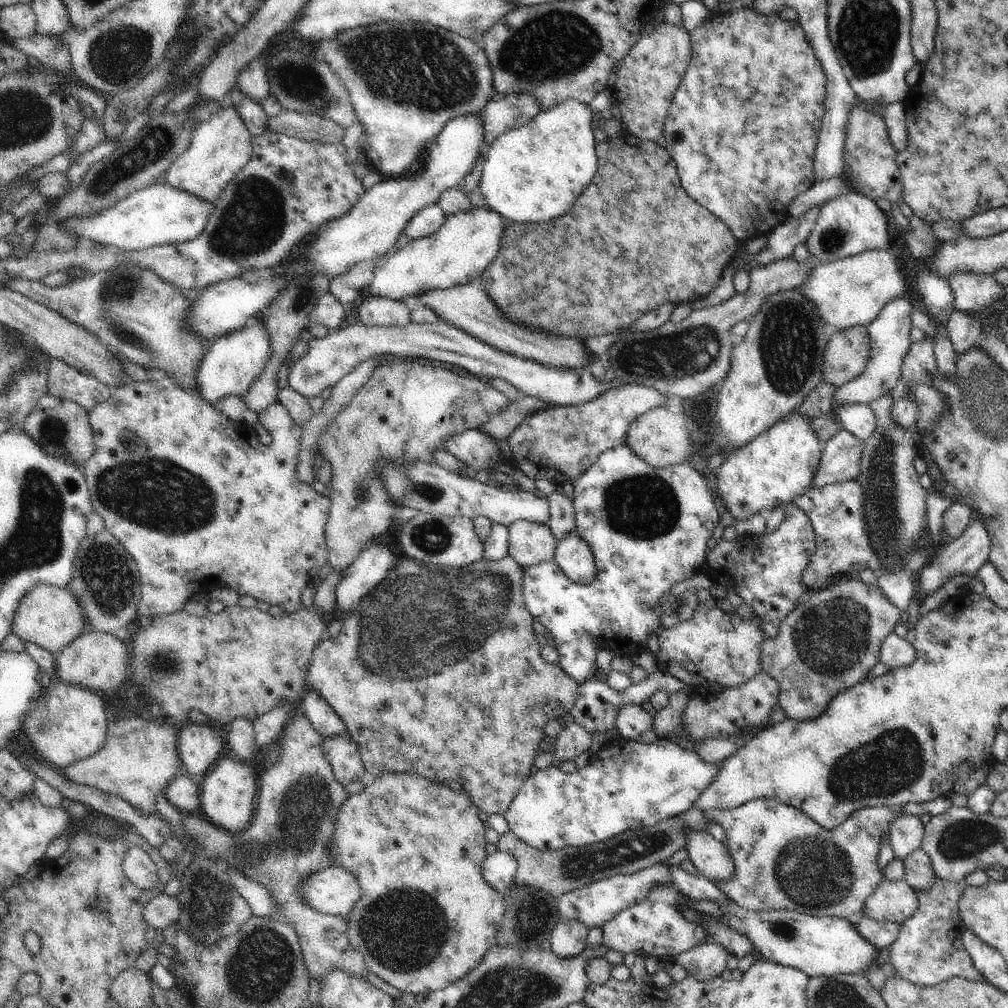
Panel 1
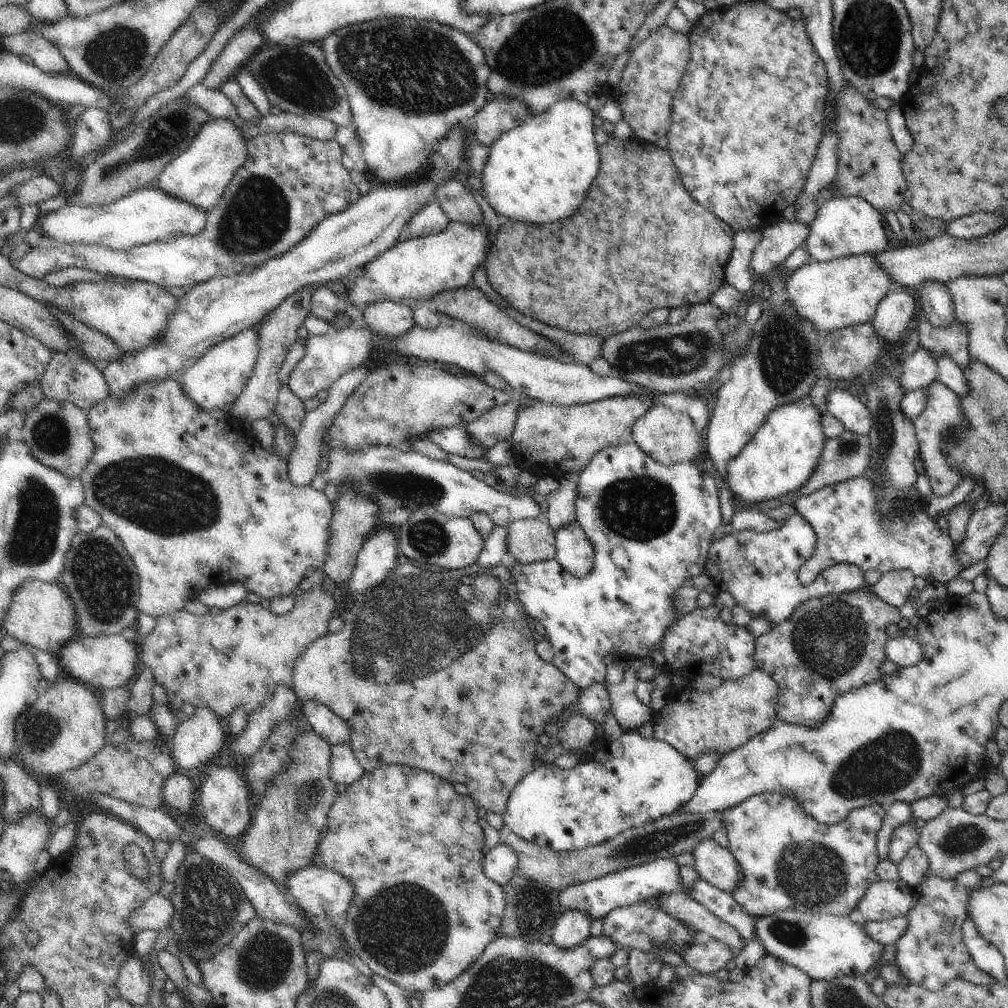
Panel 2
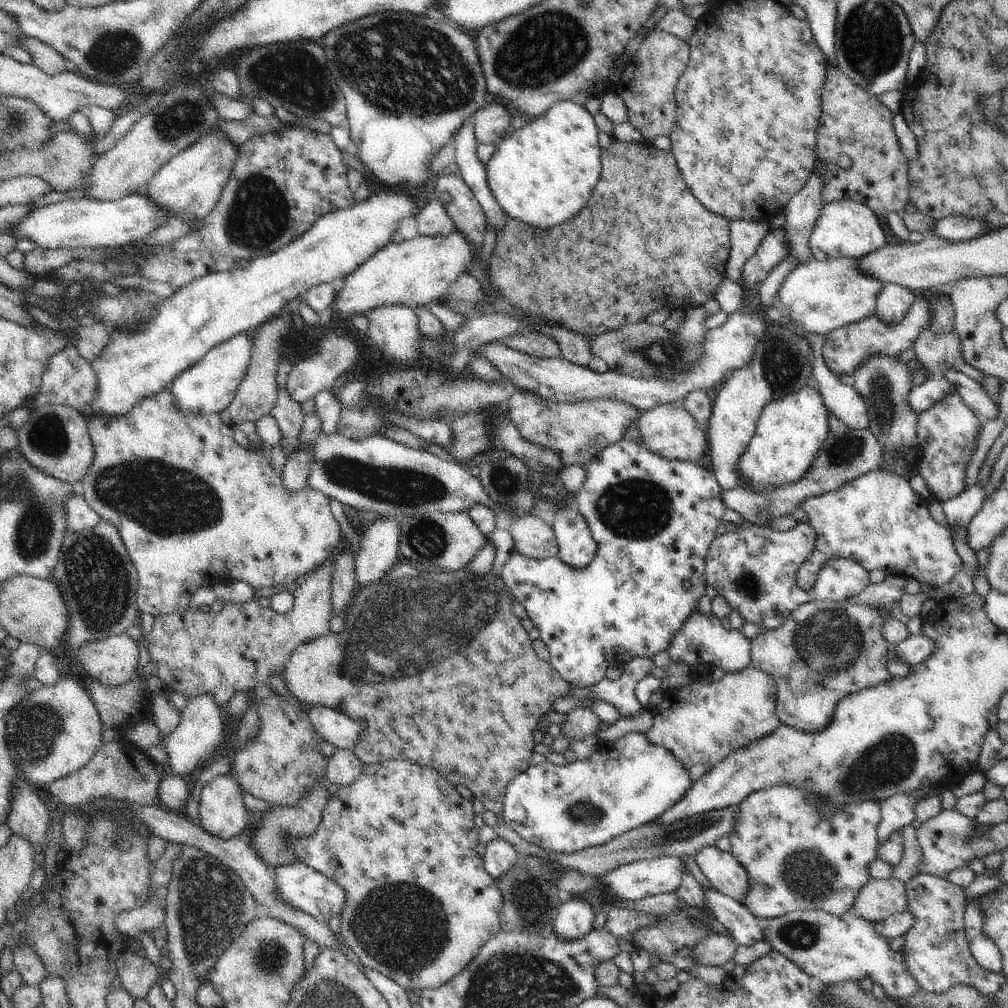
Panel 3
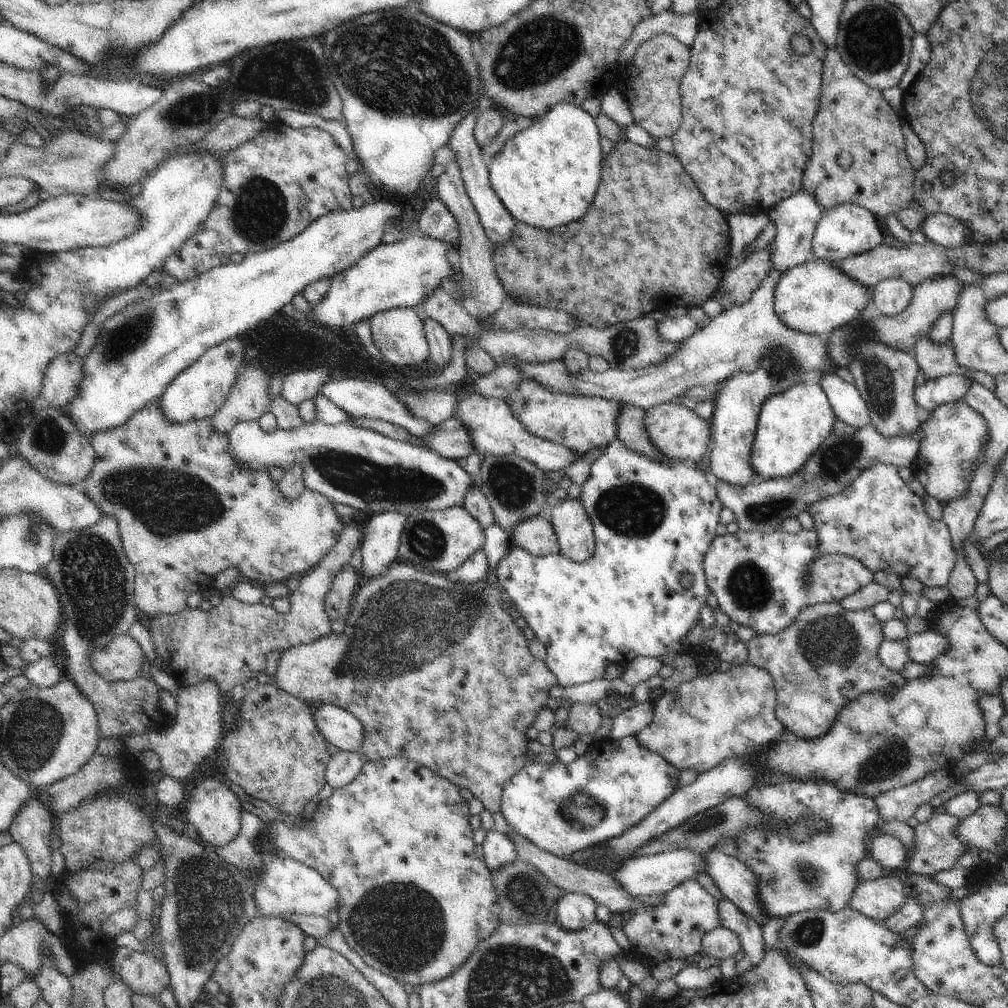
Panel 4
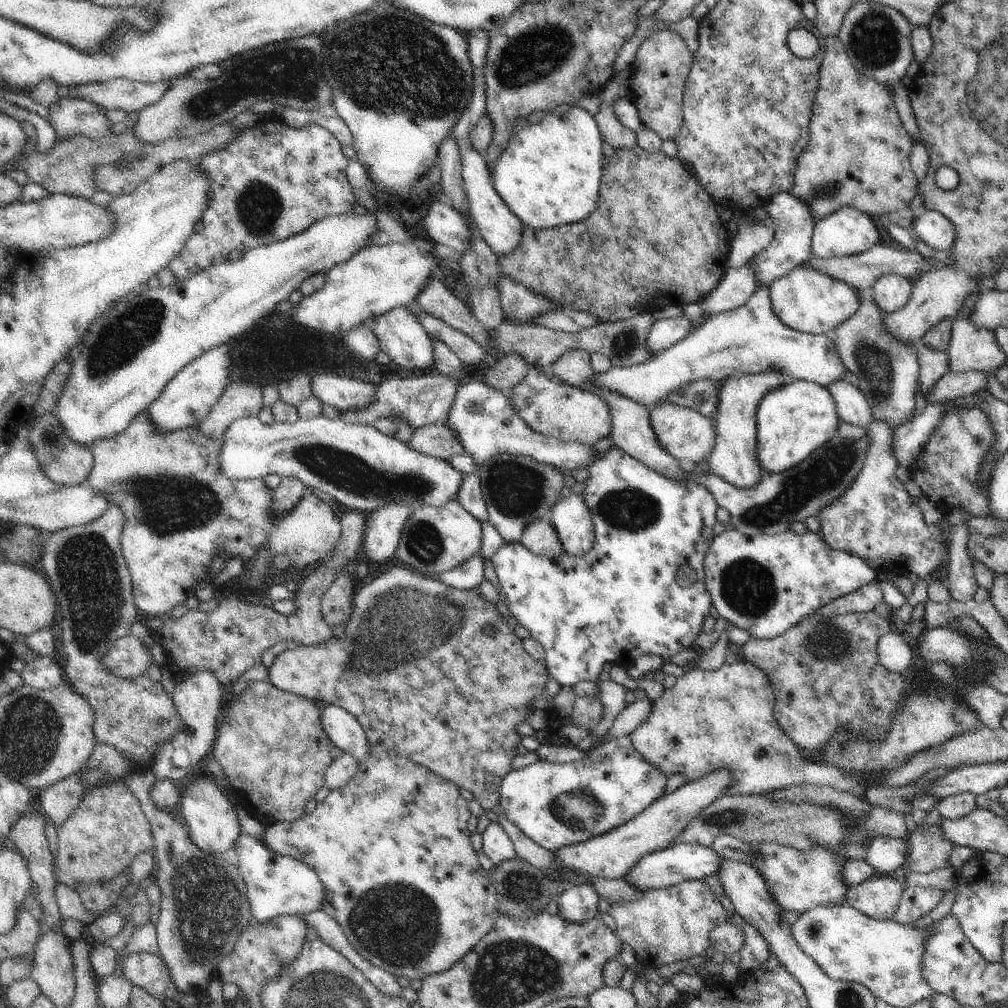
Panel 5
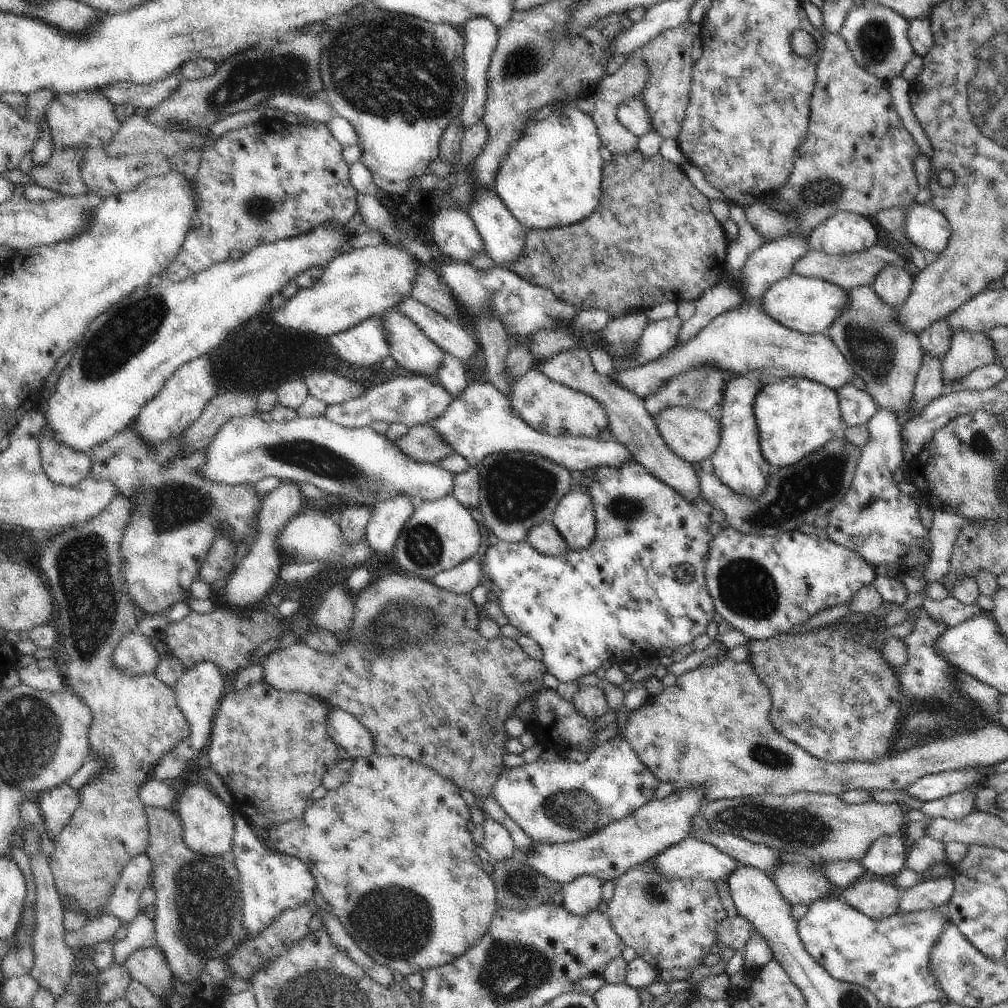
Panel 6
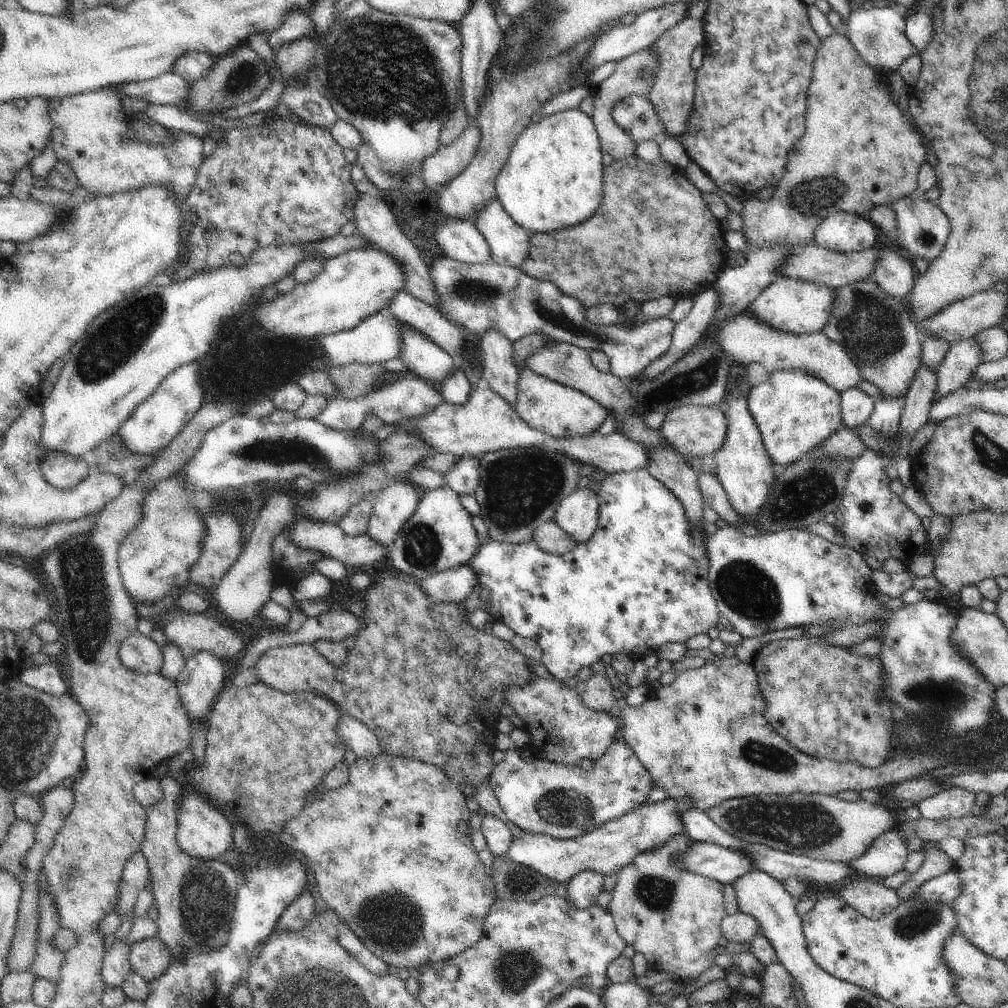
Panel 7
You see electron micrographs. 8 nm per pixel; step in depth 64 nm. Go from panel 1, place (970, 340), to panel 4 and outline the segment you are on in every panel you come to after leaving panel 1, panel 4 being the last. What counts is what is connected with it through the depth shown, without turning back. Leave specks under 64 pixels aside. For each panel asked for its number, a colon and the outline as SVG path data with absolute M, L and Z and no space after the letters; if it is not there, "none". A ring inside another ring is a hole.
2: M921 312L915 314L915 320L919 330L919 346L931 350L935 358L947 352L961 370L969 364L969 332L961 322L955 320L949 328L935 328Z
3: M929 326L917 336L915 344L913 344L913 350L915 350L915 358L921 360L931 376L939 376L943 374L947 368L955 368L959 370L961 374L969 376L971 380L975 382L981 382L983 374L969 366L963 356L961 356L961 338L955 330L947 332L947 334L935 334Z
4: M923 336L911 348L911 354L917 360L919 370L925 374L927 382L935 380L935 378L941 378L941 376L959 374L959 376L973 378L973 382L979 382L981 386L985 386L991 392L995 390L995 378L993 376L989 376L985 372L975 372L975 370L961 368L955 362L955 348L953 348L951 338L947 342L943 342L943 344L935 344L935 342L931 342L929 336Z

